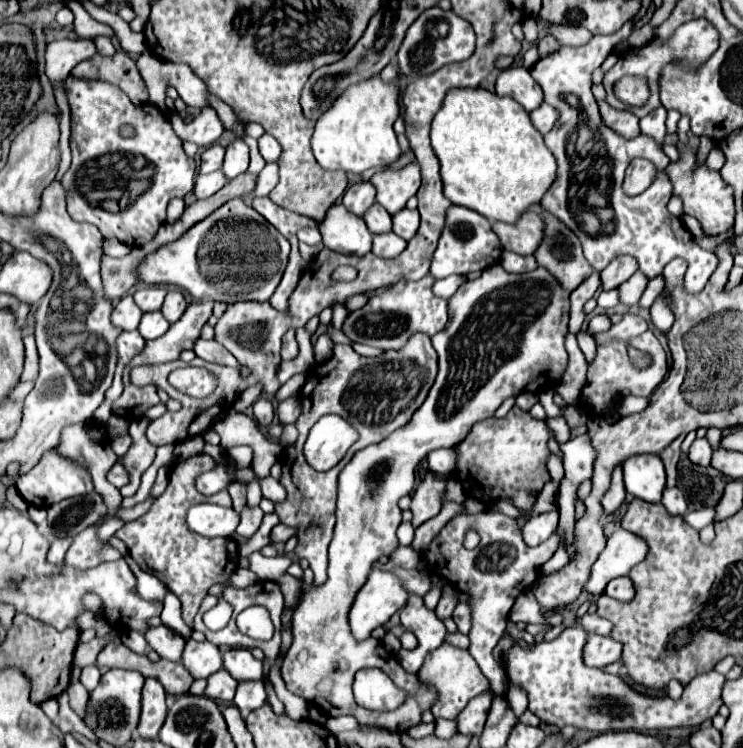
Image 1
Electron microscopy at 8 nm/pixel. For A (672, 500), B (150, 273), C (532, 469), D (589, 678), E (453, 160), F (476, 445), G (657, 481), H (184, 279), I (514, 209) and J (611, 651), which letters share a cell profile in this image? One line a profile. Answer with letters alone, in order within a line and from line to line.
A
B H
C F
D
E I
G
J

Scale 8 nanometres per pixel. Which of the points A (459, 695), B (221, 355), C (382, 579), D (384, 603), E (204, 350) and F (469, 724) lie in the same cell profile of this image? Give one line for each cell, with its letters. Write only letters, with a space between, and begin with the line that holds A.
A
B E
C D
F

